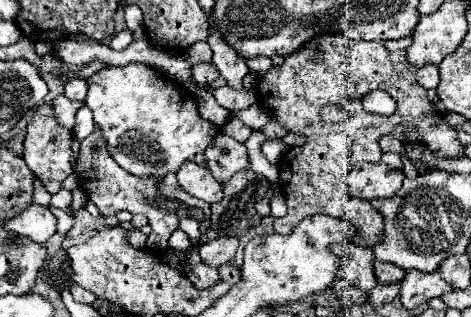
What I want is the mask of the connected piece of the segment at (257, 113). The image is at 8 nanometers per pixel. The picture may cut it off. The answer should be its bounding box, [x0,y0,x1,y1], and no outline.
[230,105,272,131]

